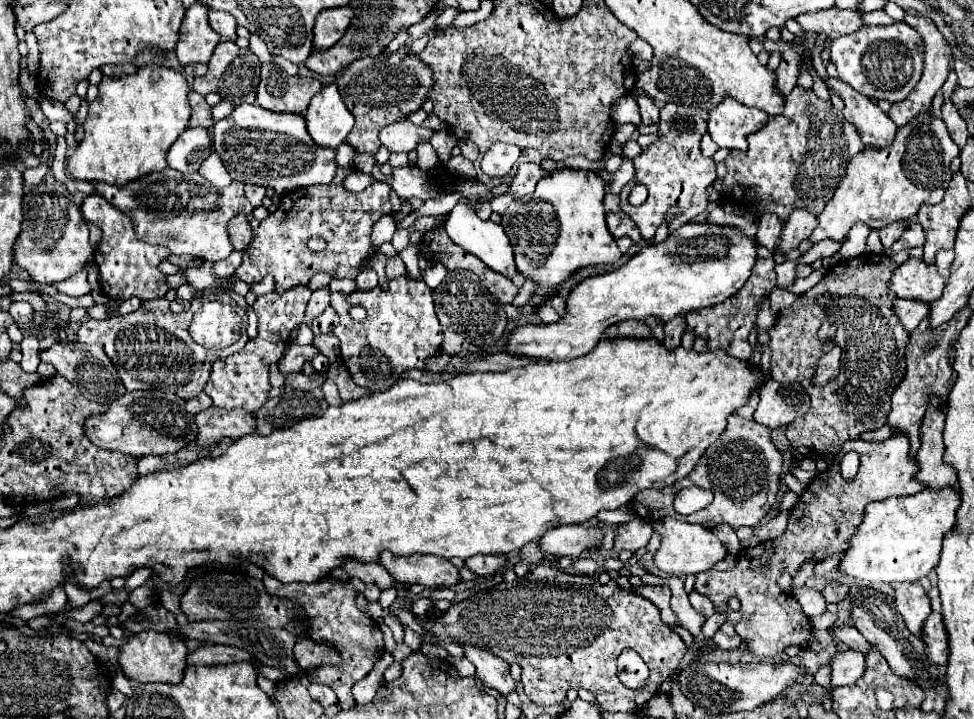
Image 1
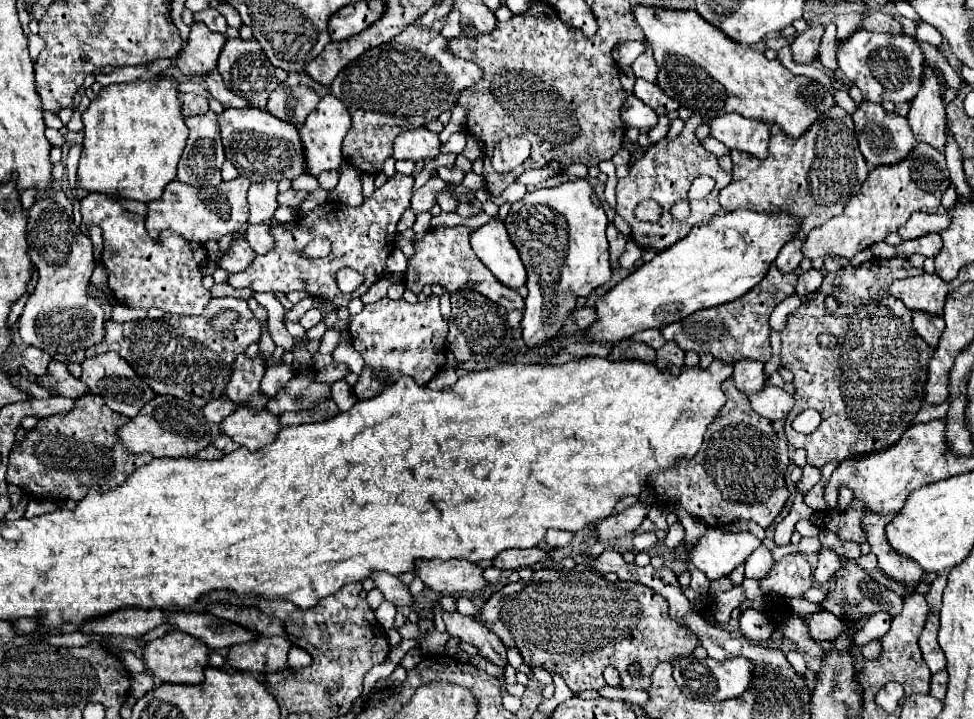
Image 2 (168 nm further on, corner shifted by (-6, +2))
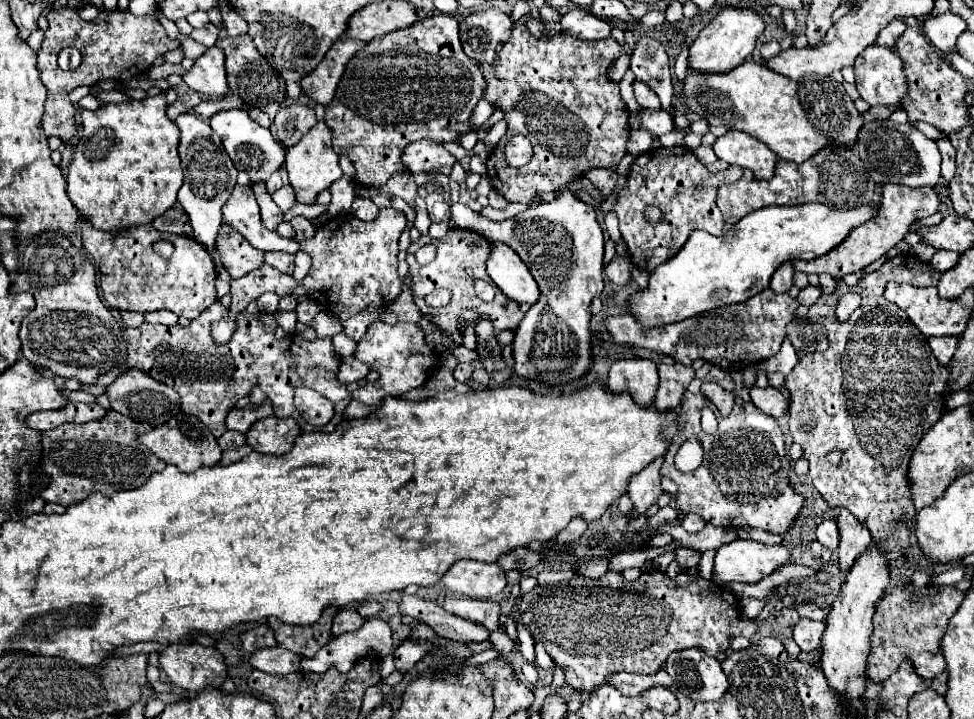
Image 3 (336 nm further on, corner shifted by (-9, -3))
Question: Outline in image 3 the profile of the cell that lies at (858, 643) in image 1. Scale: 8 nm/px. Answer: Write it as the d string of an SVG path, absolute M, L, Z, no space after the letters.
M801 618L793 626L793 638L795 638L797 646L803 652L813 652L821 644L823 630L825 630L825 624L823 622L815 622L815 620L809 620L809 618Z

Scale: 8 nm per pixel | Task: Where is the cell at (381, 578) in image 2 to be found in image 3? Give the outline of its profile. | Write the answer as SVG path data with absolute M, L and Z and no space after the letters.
M403 594L401 614L429 624L437 636L455 642L485 642L491 636L491 632L483 624L467 622L465 618L459 618L455 614L447 614L437 602L423 600L419 596Z

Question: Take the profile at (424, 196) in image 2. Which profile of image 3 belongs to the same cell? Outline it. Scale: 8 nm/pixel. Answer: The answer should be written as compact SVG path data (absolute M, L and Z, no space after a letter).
M433 192L425 198L425 202L427 202L427 212L429 212L431 222L449 222L451 220L449 202L441 194Z

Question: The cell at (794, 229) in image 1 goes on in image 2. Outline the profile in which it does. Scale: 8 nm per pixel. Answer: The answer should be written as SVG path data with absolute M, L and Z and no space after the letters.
M792 237L792 241L788 241L788 243L782 247L780 255L776 257L776 265L778 265L778 269L780 269L782 273L790 273L790 271L794 271L794 269L800 265L800 261L804 259L804 255L802 255L802 245L804 245L804 239Z

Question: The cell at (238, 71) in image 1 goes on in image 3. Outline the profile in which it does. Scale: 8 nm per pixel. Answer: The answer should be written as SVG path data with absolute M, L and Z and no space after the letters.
M247 34L235 36L235 38L229 38L229 36L221 38L221 40L215 42L215 46L221 46L221 50L225 52L227 80L229 80L231 94L237 94L245 104L249 104L249 106L263 106L263 104L267 104L267 98L285 96L285 80L259 54L259 50L255 48L253 40Z

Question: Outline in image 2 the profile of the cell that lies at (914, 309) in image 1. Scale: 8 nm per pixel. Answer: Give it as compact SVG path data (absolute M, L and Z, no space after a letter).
M914 313L912 325L914 325L914 331L916 331L930 347L936 347L936 341L938 341L940 333L944 331L944 321L942 321L942 317L928 317L928 313Z

